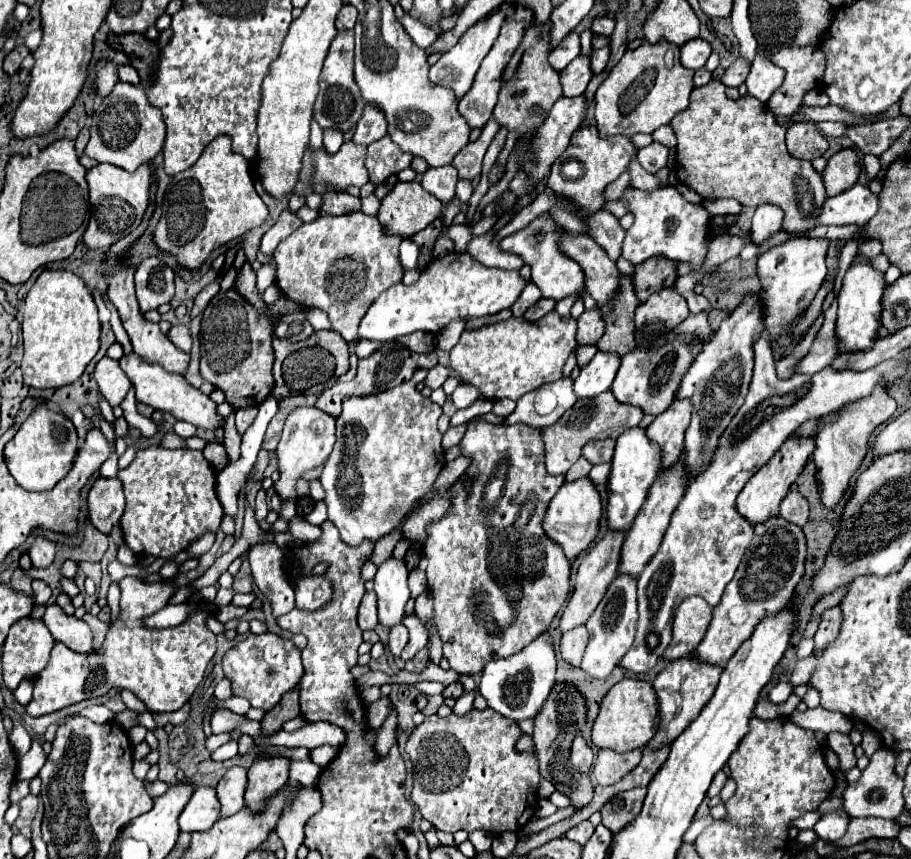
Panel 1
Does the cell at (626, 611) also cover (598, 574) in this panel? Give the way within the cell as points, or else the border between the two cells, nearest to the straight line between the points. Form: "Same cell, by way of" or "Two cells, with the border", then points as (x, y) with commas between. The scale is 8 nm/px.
Two cells, with the border (585, 625), (596, 610), (596, 607), (600, 604), (600, 601), (604, 598), (608, 585), (616, 578), (619, 572)

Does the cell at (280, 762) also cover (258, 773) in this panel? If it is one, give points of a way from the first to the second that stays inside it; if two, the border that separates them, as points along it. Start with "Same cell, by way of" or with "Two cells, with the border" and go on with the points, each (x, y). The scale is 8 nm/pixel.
Same cell, by way of (269, 771)

